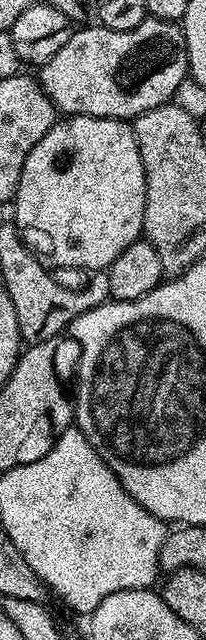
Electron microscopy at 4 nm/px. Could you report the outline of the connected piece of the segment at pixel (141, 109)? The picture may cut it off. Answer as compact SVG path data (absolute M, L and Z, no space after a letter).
M148 18L136 30L93 27L71 31L68 42L37 73L44 94L59 113L130 122L179 95L190 67L186 39L175 21Z

